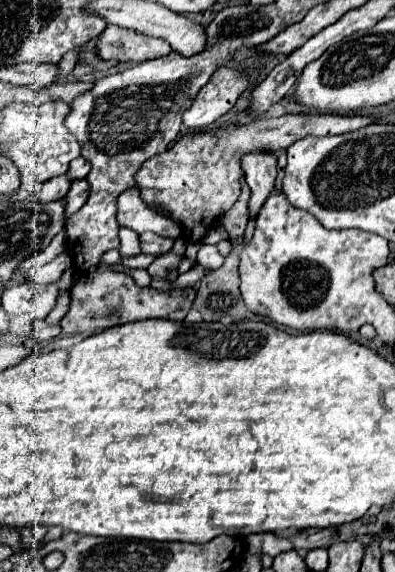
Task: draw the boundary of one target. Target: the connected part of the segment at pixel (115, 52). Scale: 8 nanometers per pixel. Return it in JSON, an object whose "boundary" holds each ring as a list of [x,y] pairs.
{"boundary":[[[109,24],[99,36],[95,50],[103,60],[115,58],[121,64],[137,64],[151,58],[167,56],[171,52],[171,46],[157,38],[145,38],[143,34],[133,34],[133,30],[121,30]]]}

